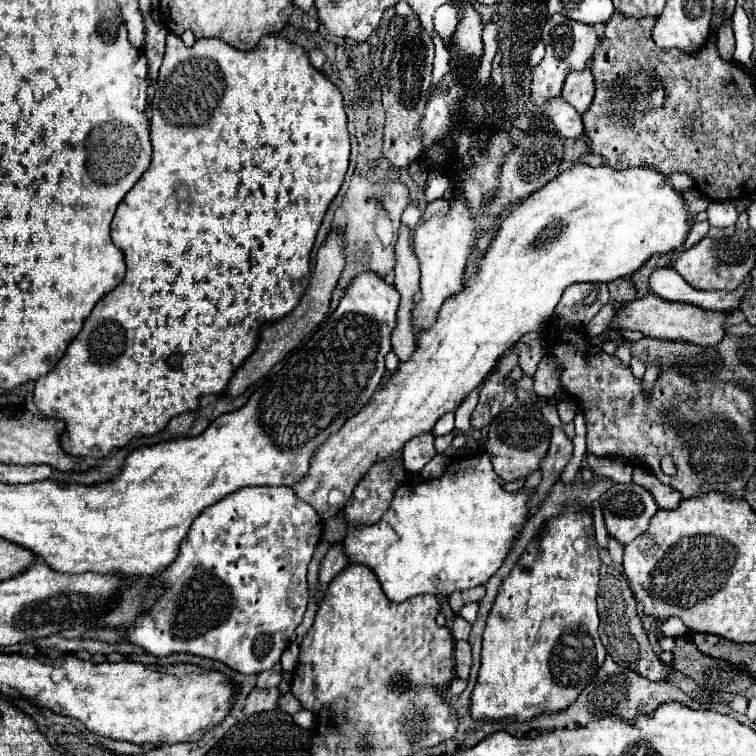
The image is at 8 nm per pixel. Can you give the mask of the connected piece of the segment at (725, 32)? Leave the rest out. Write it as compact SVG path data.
M732 21L724 23L722 29L718 31L718 37L716 37L716 45L718 45L718 53L724 61L734 61L732 55L734 55L734 35L732 35Z

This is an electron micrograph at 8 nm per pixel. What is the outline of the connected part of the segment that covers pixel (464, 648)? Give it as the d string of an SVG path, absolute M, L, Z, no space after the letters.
M456 641L456 645L454 645L454 661L456 661L456 675L460 679L468 679L468 673L470 673L470 667L472 667L470 643Z

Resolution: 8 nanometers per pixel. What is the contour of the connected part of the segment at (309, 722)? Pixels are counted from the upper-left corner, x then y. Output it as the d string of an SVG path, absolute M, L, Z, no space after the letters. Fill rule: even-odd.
M302 709L302 711L294 713L294 715L292 715L292 719L294 719L294 723L296 723L296 725L300 725L300 727L304 727L304 729L310 729L310 727L314 725L314 715L312 715L310 711L306 711L306 709Z

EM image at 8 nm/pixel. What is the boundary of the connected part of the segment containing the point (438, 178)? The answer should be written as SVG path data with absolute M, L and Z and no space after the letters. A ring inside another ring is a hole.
M438 169L432 171L428 175L428 187L426 187L426 193L424 193L424 201L430 203L434 199L440 199L444 195L444 191L448 189L448 183L450 183L450 179L444 171L438 171Z

